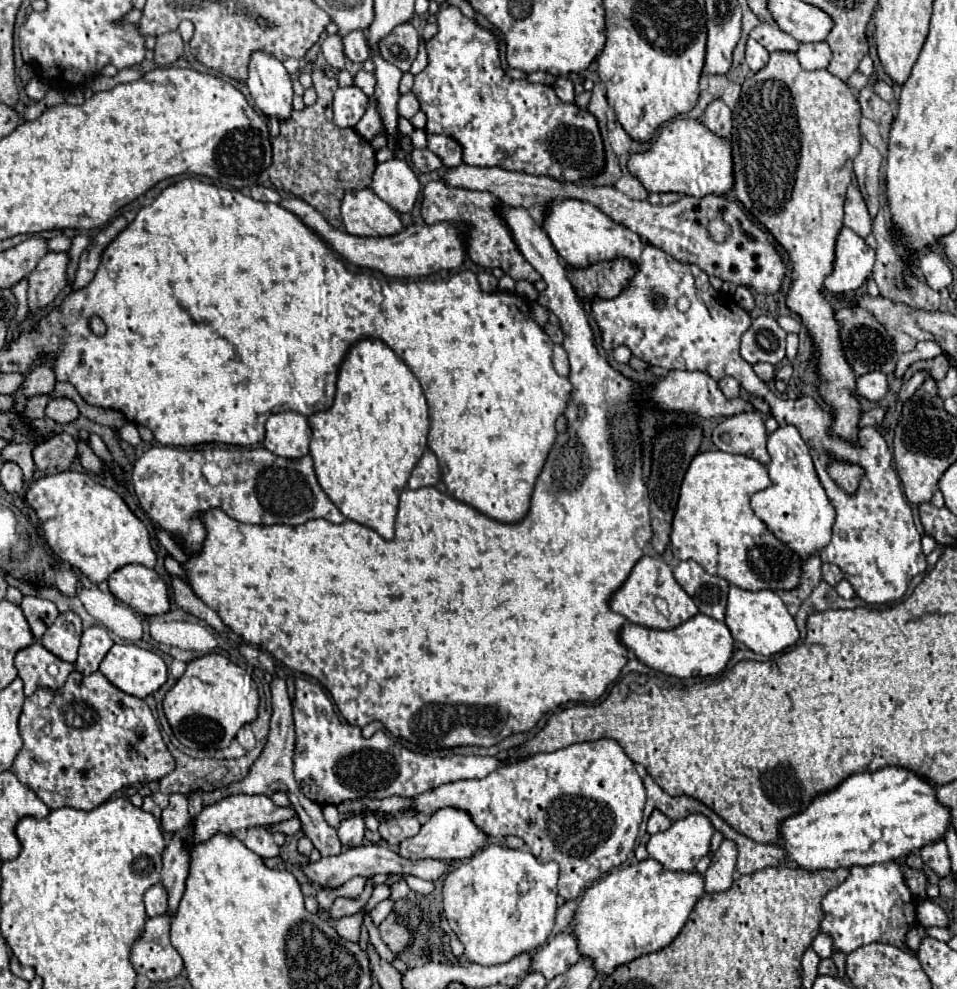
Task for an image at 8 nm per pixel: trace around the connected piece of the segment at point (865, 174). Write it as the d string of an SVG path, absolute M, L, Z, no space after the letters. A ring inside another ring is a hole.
M862 139L862 151L854 159L854 173L858 179L858 189L868 205L868 213L872 219L876 217L880 209L880 197L882 197L880 171L882 171L880 151L872 147L866 139Z

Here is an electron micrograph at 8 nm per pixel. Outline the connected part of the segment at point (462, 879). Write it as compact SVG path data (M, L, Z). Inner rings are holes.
M488 845L444 879L444 915L464 945L468 963L500 965L518 951L544 945L556 915L558 865L538 863L530 851Z

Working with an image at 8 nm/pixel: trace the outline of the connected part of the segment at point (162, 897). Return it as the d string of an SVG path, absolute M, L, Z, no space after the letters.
M154 885L144 893L144 906L147 917L166 913L166 891L162 891L162 885Z

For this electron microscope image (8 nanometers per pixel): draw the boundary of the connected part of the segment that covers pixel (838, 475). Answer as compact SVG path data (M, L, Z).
M830 461L828 473L846 493L854 493L860 485L860 479L864 477L864 469L860 465L852 465L846 461Z

